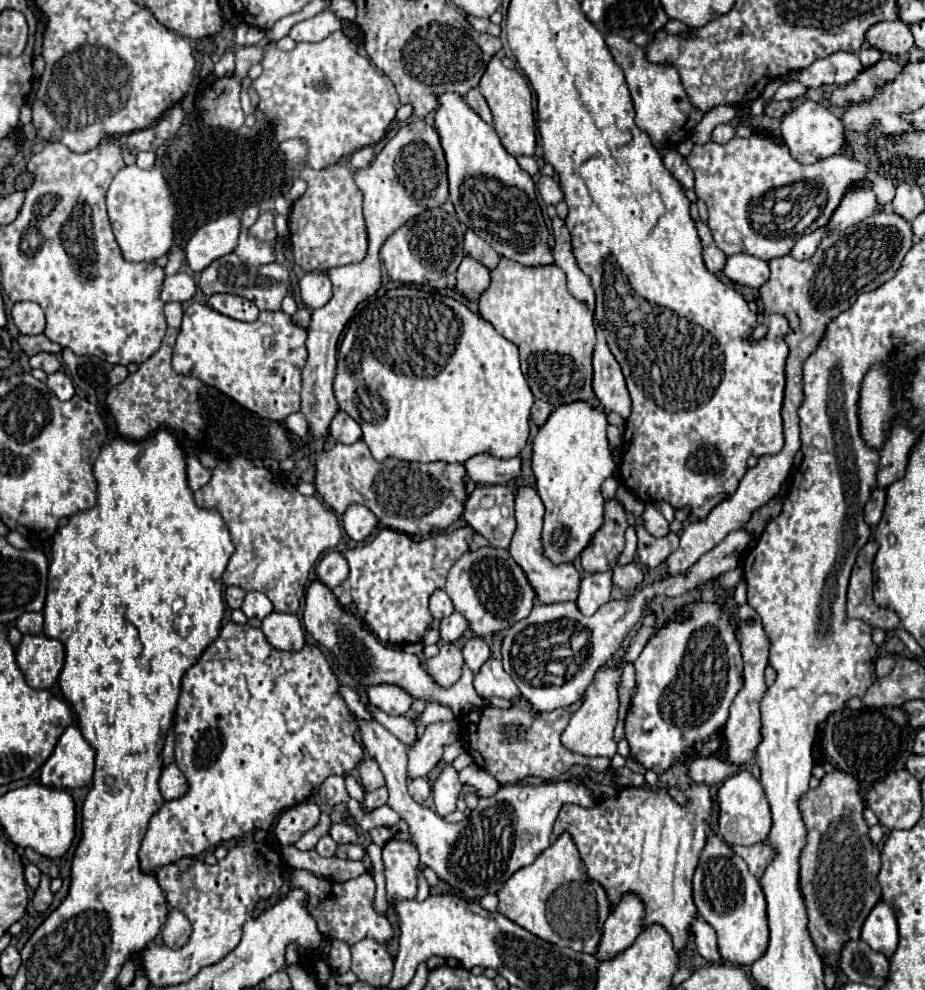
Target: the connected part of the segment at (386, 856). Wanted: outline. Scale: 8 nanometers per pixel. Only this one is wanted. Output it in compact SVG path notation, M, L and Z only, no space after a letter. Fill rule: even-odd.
M390 839L382 847L382 861L388 901L394 905L396 901L414 899L420 875L420 861L414 845L410 841Z

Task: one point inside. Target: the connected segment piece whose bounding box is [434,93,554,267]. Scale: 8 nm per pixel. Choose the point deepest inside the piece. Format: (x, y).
(493, 195)

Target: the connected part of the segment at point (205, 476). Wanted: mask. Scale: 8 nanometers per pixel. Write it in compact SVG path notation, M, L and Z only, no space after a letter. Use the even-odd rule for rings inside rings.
M186 457L186 475L188 475L188 487L192 491L204 487L210 479L210 471L204 469L196 457Z

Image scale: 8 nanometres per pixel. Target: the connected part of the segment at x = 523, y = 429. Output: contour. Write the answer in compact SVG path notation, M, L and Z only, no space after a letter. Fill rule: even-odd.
M398 287L388 289L382 297L372 299L364 309L360 309L352 321L348 323L348 329L344 333L344 339L338 347L338 365L336 365L336 379L334 379L334 395L338 399L338 405L342 411L346 411L364 431L364 441L372 451L372 457L376 461L386 461L388 457L400 459L400 461L446 461L446 463L464 463L466 459L488 453L498 459L510 459L516 457L524 447L528 439L528 417L530 407L534 403L532 391L522 375L520 369L519 350L514 343L504 339L488 321L484 321L480 315L472 313L466 305L460 301L440 295L436 291L424 291L416 287Z

